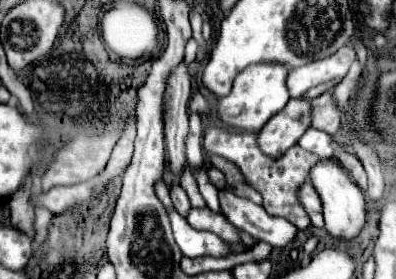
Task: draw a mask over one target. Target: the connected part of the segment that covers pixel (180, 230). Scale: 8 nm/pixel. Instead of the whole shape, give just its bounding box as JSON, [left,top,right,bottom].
[166,207,230,257]

